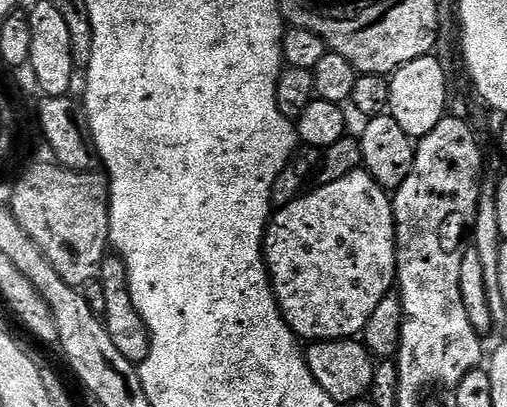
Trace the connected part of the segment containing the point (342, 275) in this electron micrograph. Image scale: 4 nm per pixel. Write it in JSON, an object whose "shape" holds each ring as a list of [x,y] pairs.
{"shape":[[[363,169],[314,187],[290,205],[279,208],[269,222],[264,233],[268,282],[276,294],[280,315],[301,340],[351,339],[363,332],[370,313],[382,305],[382,297],[393,290],[396,281],[396,222],[392,200],[389,192],[381,189],[378,181]]]}

